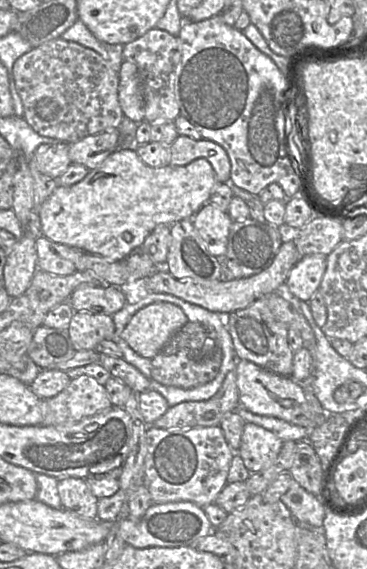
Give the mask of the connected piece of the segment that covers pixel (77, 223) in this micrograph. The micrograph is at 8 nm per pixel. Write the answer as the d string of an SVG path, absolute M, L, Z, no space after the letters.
M119 147L83 180L72 186L58 186L40 205L38 214L41 233L43 237L53 242L75 247L112 261L122 261L135 248L142 245L156 226L171 225L193 217L209 202L218 183L211 164L204 158L186 166L150 167L140 159L135 150Z

